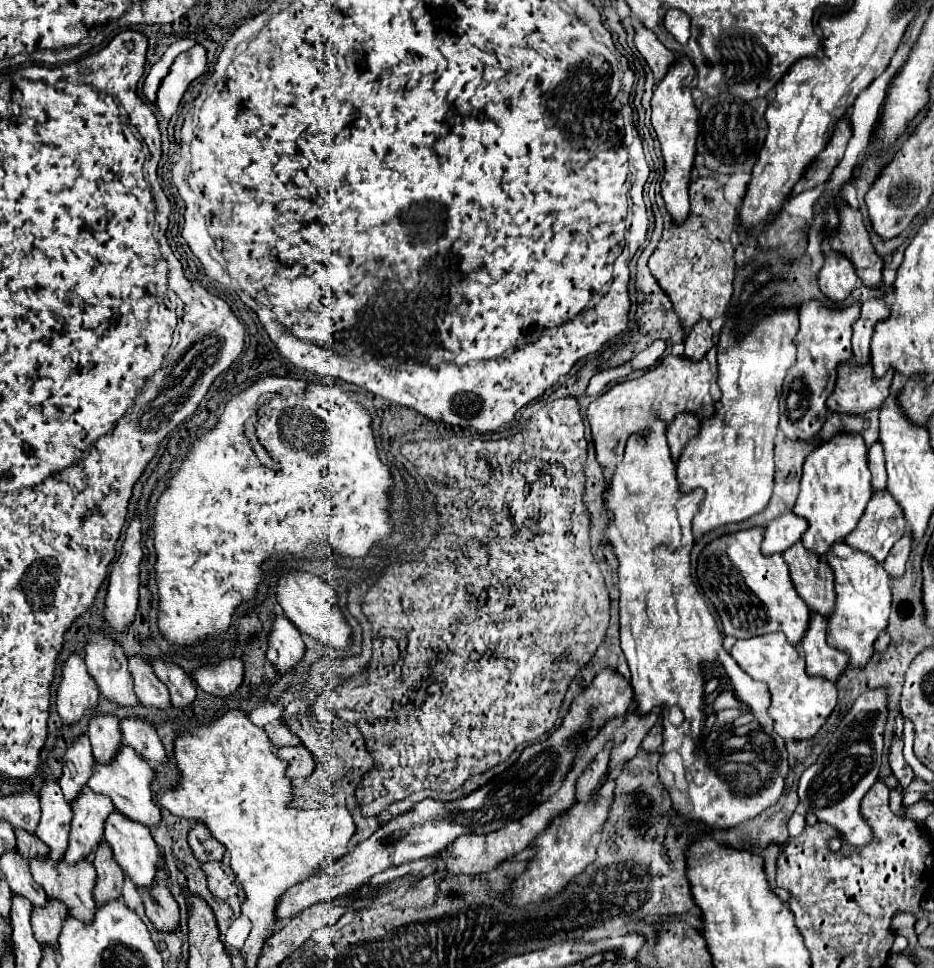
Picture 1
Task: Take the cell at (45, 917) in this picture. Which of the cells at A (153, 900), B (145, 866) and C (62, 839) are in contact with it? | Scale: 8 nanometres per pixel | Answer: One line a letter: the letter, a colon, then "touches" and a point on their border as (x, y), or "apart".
A: apart
B: apart
C: apart

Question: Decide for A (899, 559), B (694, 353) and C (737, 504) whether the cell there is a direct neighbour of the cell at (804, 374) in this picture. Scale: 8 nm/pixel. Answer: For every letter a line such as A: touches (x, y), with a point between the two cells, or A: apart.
A: apart
B: apart
C: touches (789, 369)

